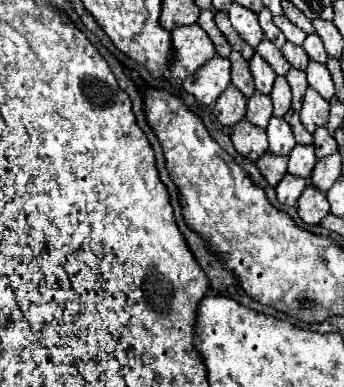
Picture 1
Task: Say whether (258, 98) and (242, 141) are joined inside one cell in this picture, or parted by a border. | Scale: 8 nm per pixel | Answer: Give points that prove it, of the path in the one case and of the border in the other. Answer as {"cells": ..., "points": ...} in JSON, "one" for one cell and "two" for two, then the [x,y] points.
{"cells":"two","points":[[245,118],[246,120],[249,120],[253,125],[260,127],[262,130],[265,130]]}

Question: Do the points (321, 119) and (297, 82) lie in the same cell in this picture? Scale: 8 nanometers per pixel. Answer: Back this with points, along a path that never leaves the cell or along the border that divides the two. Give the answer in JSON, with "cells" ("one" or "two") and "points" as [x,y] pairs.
{"cells":"two","points":[[299,112],[302,107],[303,97],[305,96],[308,87]]}

